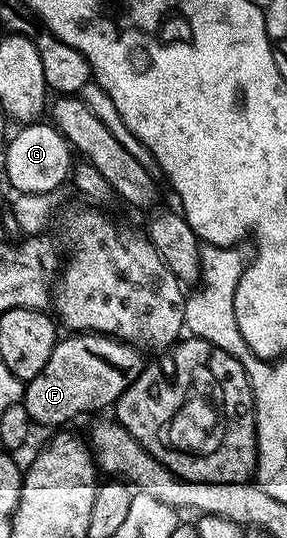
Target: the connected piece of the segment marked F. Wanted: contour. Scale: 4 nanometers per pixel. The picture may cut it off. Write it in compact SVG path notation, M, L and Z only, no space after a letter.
M76 332L67 336L71 337L56 340L49 363L37 371L33 380L26 382L21 404L36 426L63 425L82 413L110 410L144 369L144 354L125 341L103 337L100 333Z

